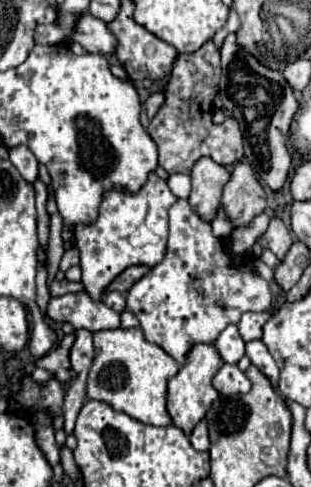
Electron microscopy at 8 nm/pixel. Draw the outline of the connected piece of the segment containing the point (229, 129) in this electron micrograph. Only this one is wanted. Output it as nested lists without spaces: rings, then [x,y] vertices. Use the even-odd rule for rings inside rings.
[[[212,41],[204,43],[190,55],[180,55],[166,85],[166,103],[146,127],[160,151],[160,167],[172,173],[190,173],[200,157],[212,157],[220,165],[234,165],[242,161],[242,133],[234,117],[222,125],[212,123],[212,95],[220,81],[220,51]]]

